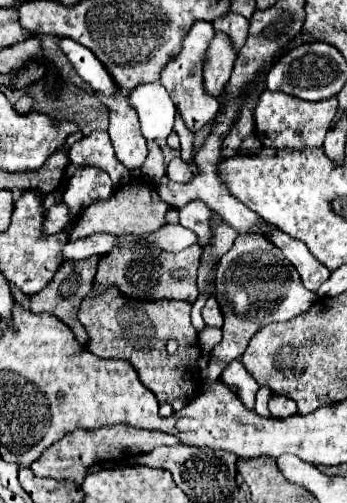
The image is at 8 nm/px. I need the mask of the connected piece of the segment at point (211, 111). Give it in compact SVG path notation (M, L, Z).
M197 21L189 29L189 33L185 35L183 49L181 49L179 57L173 59L161 73L161 83L169 91L173 103L177 105L177 111L181 113L181 119L185 121L187 129L193 131L193 133L197 133L205 123L209 123L217 115L219 105L221 105L217 99L207 95L205 89L203 89L203 65L205 65L205 59L207 59L207 47L209 47L213 37L215 37L213 25L205 23L205 21Z

